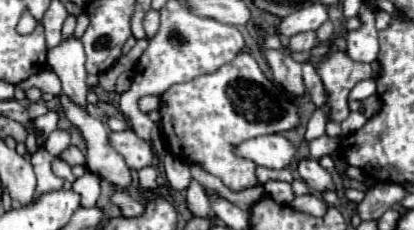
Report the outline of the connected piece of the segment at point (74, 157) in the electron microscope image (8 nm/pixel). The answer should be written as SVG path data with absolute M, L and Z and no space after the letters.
M70 144L58 158L60 158L62 162L66 162L68 166L84 166L84 168L86 168L86 158L84 158L82 150L76 148L76 146L72 146L72 144Z

